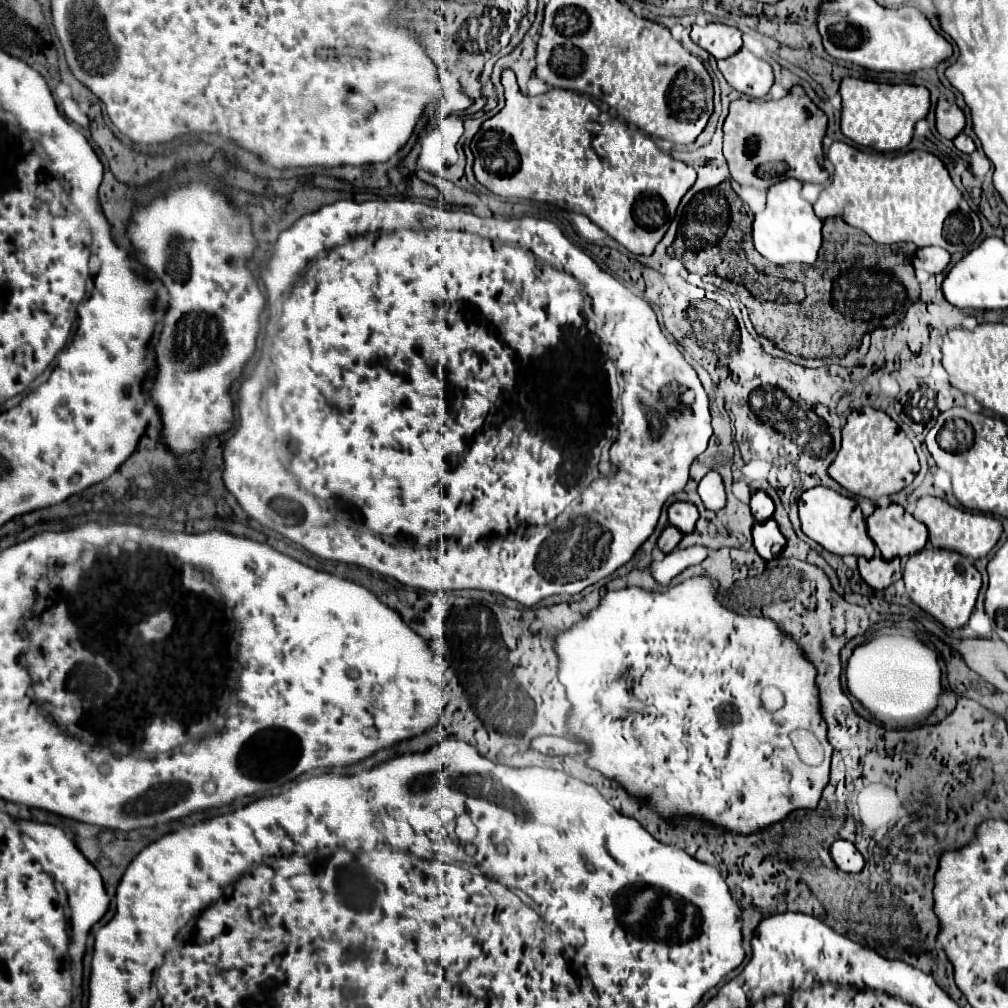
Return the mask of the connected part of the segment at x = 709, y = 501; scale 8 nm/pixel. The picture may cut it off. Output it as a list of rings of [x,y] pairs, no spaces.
[[[707,473],[699,483],[699,495],[707,509],[719,511],[725,505],[725,485],[719,473]]]

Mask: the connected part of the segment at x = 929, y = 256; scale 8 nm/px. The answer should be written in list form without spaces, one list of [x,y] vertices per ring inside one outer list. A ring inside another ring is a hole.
[[[921,247],[913,257],[915,269],[925,269],[927,273],[941,273],[949,263],[949,253],[939,247]]]

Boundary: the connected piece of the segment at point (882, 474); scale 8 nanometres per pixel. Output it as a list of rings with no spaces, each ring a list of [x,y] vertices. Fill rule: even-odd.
[[[873,407],[853,409],[843,427],[843,441],[835,461],[829,467],[829,475],[849,493],[863,495],[867,499],[879,499],[881,495],[893,495],[909,485],[919,473],[919,459],[911,439],[899,429],[899,425],[883,411]]]

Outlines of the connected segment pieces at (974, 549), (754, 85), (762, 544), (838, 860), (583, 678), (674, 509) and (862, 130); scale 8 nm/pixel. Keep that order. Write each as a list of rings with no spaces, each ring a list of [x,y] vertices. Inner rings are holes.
[[[921,497],[915,505],[913,517],[927,525],[929,541],[933,547],[953,549],[953,551],[973,557],[973,559],[985,557],[997,545],[999,535],[1003,531],[1001,523],[997,519],[993,519],[989,515],[981,515],[981,513],[969,513],[963,509],[955,509],[953,505],[949,505],[947,501],[939,499],[939,497]]]
[[[745,47],[735,55],[717,61],[717,65],[727,83],[745,95],[765,97],[773,85],[771,65],[749,53]]]
[[[773,519],[753,525],[753,547],[767,561],[775,559],[783,551],[785,537],[781,535],[781,531]]]
[[[835,841],[829,849],[833,863],[847,873],[859,873],[863,869],[863,857],[859,855],[859,851],[855,849],[855,845],[851,841]]]
[[[699,575],[667,591],[643,591],[639,587],[609,591],[581,621],[555,637],[555,651],[559,658],[558,679],[565,685],[571,703],[567,737],[587,745],[587,767],[617,781],[633,799],[645,803],[661,819],[691,817],[713,825],[721,833],[749,837],[785,821],[791,811],[817,807],[831,771],[831,753],[825,753],[825,749],[831,749],[831,743],[815,685],[817,669],[807,661],[803,647],[773,619],[743,617],[727,609],[719,599],[717,579]],[[625,667],[631,667],[629,685],[647,703],[647,709],[643,713],[629,713],[623,721],[611,715],[599,717],[595,691],[607,689],[611,679]],[[765,685],[783,689],[785,707],[781,711],[767,713],[761,707],[759,695]],[[795,729],[809,731],[817,737],[823,747],[819,765],[801,761],[789,737]]]
[[[675,501],[669,507],[669,523],[681,529],[683,533],[691,533],[695,529],[695,523],[699,519],[699,511],[693,503],[687,501]]]
[[[845,77],[841,81],[841,131],[847,139],[875,151],[901,151],[913,137],[913,125],[927,115],[929,91],[921,85],[889,85]]]

